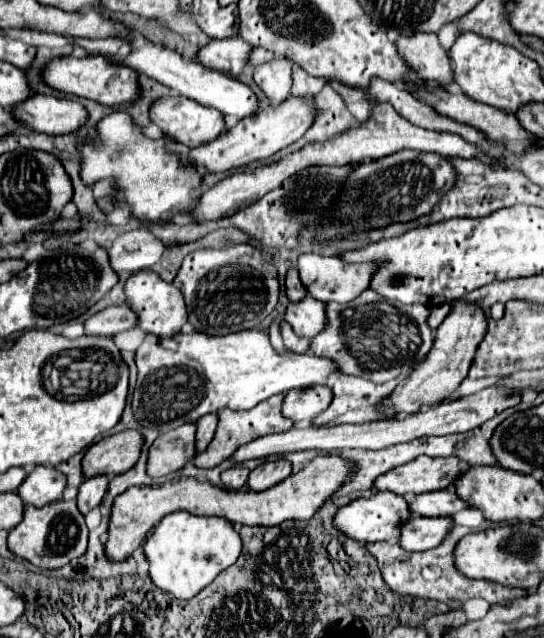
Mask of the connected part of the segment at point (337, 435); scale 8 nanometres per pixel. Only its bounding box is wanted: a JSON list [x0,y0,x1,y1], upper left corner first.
[232,389,520,463]

